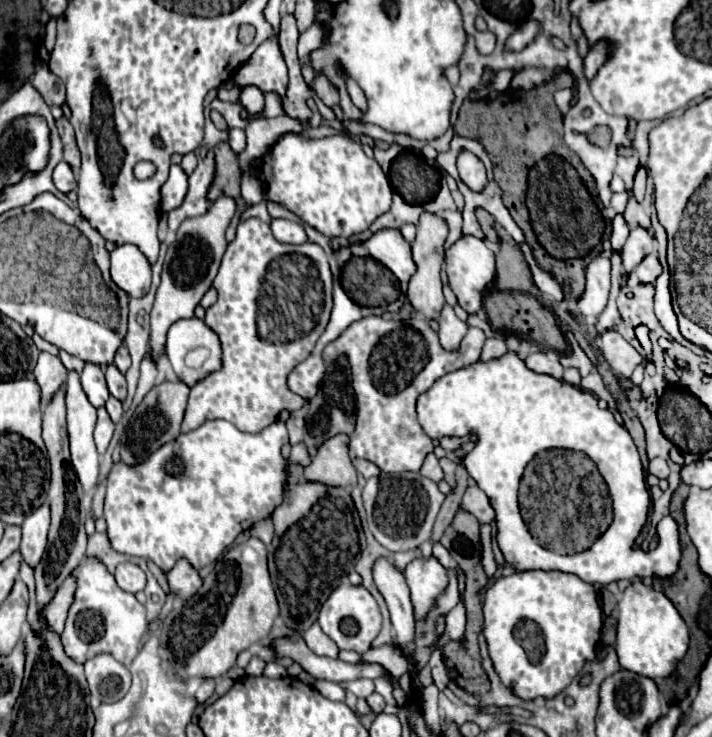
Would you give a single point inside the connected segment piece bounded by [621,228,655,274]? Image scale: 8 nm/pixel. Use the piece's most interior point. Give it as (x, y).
(639, 244)

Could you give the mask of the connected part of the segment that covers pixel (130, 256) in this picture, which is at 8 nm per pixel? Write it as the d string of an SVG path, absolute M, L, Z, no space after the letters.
M125 244L111 252L111 280L129 298L139 298L149 292L151 266L137 246Z

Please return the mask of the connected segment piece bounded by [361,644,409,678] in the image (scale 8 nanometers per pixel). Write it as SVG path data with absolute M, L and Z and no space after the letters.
M383 644L379 648L369 648L361 658L365 662L377 662L377 664L385 666L395 678L405 674L405 666L409 664L405 654L401 650L397 650L393 644Z

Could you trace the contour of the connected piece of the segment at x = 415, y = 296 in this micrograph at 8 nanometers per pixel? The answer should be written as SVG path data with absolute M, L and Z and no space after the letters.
M423 212L421 214L421 220L417 224L417 238L411 246L413 250L413 260L417 264L417 272L413 274L413 278L409 280L409 290L407 290L407 298L411 300L413 308L423 312L425 318L437 318L443 304L445 304L445 298L443 298L443 290L441 290L441 266L445 262L445 238L449 234L449 228L447 228L447 222L439 216L439 214L433 214L433 212Z

